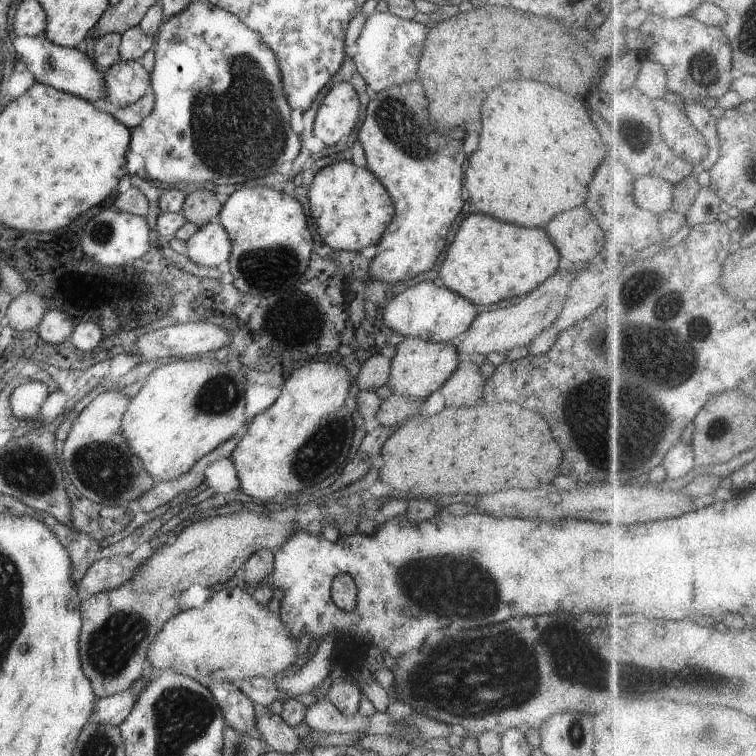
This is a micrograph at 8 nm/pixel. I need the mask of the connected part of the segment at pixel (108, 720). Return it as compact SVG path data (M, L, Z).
M130 689L114 696L96 699L89 720L95 725L118 726L133 709L137 696Z

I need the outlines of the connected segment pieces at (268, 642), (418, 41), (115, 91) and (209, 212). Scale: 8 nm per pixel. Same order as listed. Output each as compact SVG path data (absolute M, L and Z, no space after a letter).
M240 585L213 593L202 608L186 609L169 618L149 646L147 660L155 674L172 669L202 683L208 682L210 676L229 682L252 677L274 678L278 672L290 669L298 658L297 644L298 641L290 636L279 615L273 616L266 606L259 604Z
M375 11L370 14L361 35L356 40L358 49L353 58L356 70L366 81L367 86L377 93L392 85L398 86L418 80L418 63L425 47L428 31L429 26L397 17L390 12Z
M141 60L114 63L114 66L104 70L105 91L107 96L104 101L115 103L124 107L136 102L151 90L151 74L142 65Z
M196 188L192 194L187 194L181 212L188 221L201 227L206 223L217 221L222 204L216 198L215 192Z

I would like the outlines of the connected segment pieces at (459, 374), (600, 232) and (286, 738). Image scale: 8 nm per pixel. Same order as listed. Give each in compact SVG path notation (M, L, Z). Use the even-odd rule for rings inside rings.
M459 363L452 376L439 388L445 398L445 406L476 406L480 402L486 378L481 374L479 366L475 363Z
M584 206L558 213L543 228L562 259L588 264L604 248L604 229Z
M255 705L258 735L277 753L298 753L301 738L298 737L296 730L286 724L280 715L272 714L270 709Z

